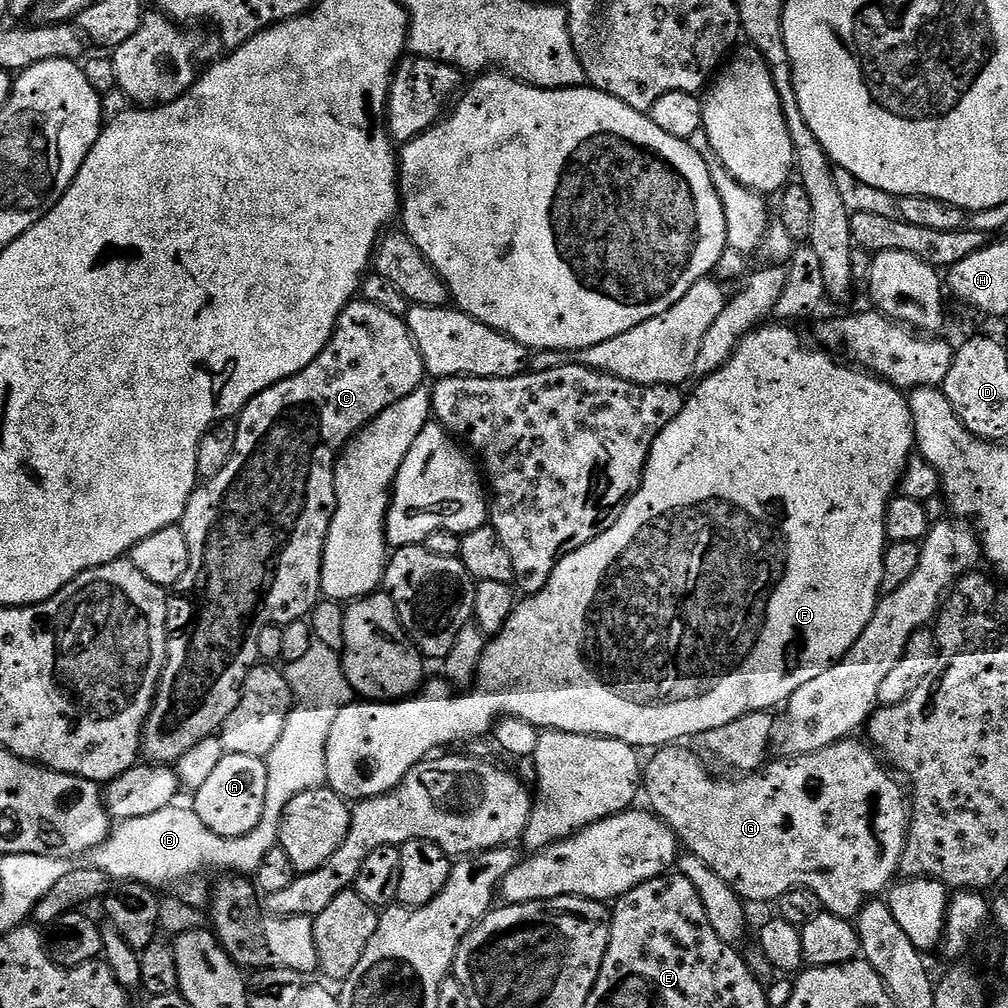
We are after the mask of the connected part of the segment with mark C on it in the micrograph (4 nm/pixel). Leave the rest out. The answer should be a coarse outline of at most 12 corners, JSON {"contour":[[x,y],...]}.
{"contour":[[353,298],[184,511],[142,733],[175,765],[320,603],[336,459],[425,383]]}

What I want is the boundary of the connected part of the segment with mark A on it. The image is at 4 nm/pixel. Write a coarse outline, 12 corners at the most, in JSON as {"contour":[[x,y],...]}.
{"contour":[[229,752],[195,789],[198,818],[250,834],[266,806],[268,765]]}

